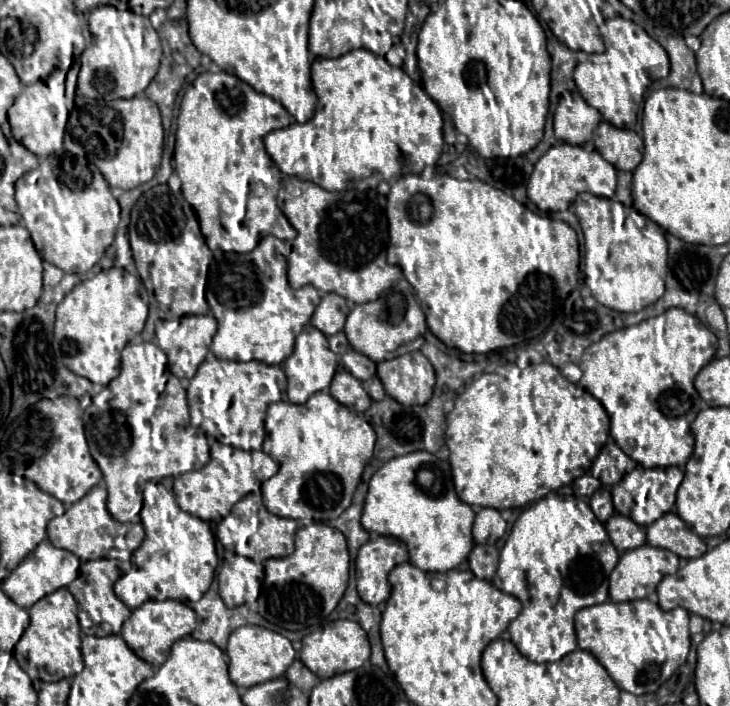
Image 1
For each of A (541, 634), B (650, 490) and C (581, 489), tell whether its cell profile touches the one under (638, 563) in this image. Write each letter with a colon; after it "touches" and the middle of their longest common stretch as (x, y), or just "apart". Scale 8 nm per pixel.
A: touches (609, 576)
B: apart
C: apart

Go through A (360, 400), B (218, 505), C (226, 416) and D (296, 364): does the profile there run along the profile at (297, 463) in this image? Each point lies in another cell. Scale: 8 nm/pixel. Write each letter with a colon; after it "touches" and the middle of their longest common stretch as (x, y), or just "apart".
A: touches (343, 404)
B: touches (274, 473)
C: touches (265, 419)
D: touches (306, 401)

